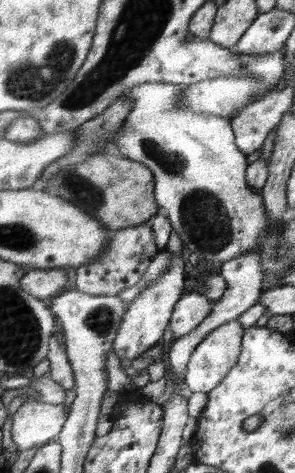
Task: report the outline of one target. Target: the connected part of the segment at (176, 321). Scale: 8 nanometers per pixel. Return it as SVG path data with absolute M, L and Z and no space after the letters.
M189 292L176 304L171 316L171 328L175 339L197 330L200 323L211 314L214 303L198 292Z

